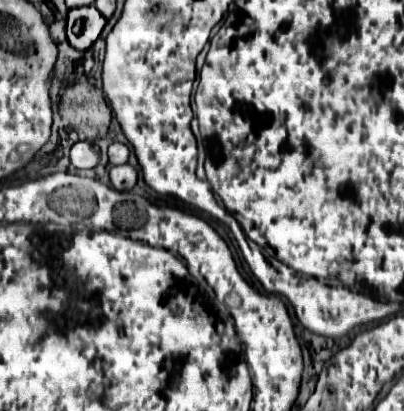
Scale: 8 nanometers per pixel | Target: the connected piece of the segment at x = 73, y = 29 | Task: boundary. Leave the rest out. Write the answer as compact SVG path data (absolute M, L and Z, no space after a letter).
M81 6L69 10L69 20L67 20L69 44L77 50L91 48L93 42L99 38L105 22L107 22L105 16L99 14L95 6Z

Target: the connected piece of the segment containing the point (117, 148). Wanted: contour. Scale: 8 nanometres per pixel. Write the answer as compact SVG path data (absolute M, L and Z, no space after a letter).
M111 144L109 146L109 162L111 164L125 164L129 158L129 148L125 144Z

